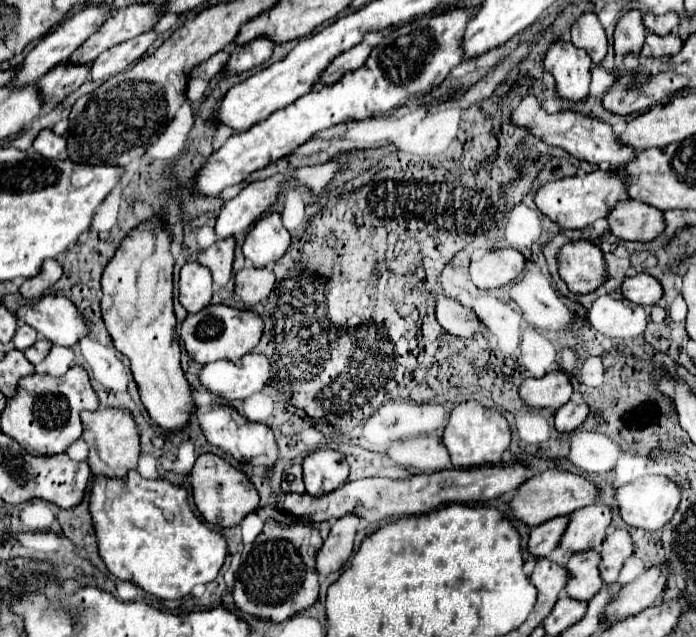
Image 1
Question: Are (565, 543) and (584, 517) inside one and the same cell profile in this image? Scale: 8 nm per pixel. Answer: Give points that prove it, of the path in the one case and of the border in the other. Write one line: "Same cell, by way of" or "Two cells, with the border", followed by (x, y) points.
Same cell, by way of (570, 537)

